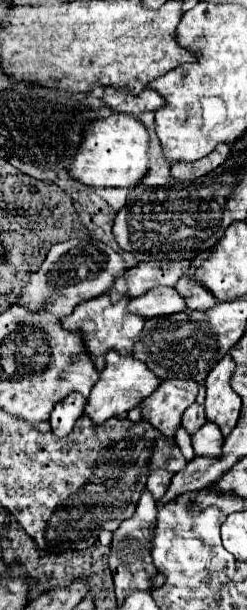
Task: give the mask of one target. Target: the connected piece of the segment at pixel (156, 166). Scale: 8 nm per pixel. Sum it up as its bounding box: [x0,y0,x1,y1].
[142,127,176,185]

